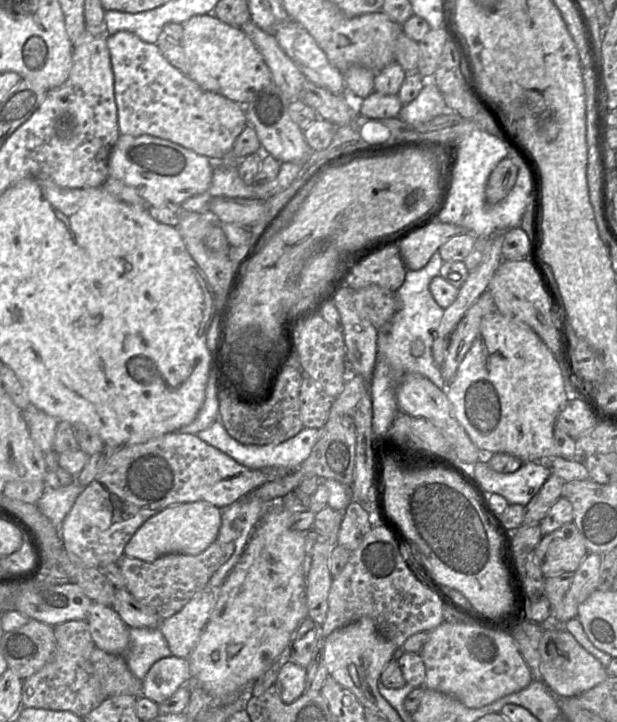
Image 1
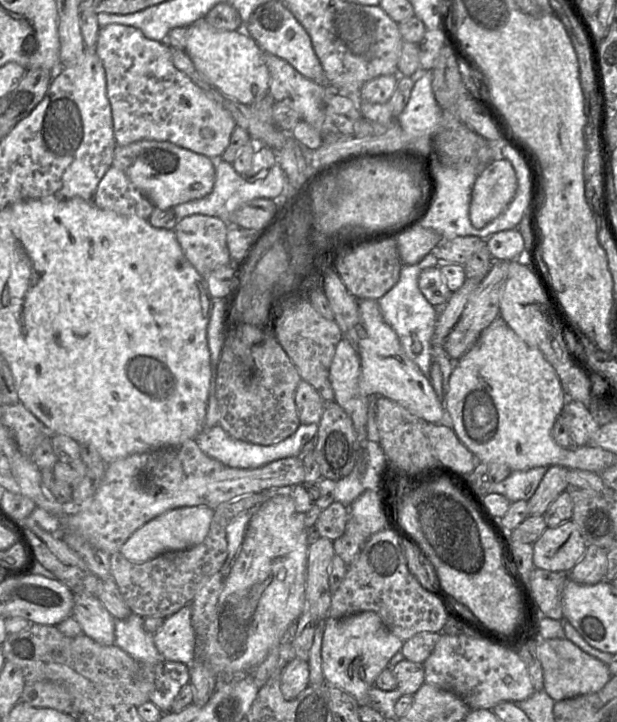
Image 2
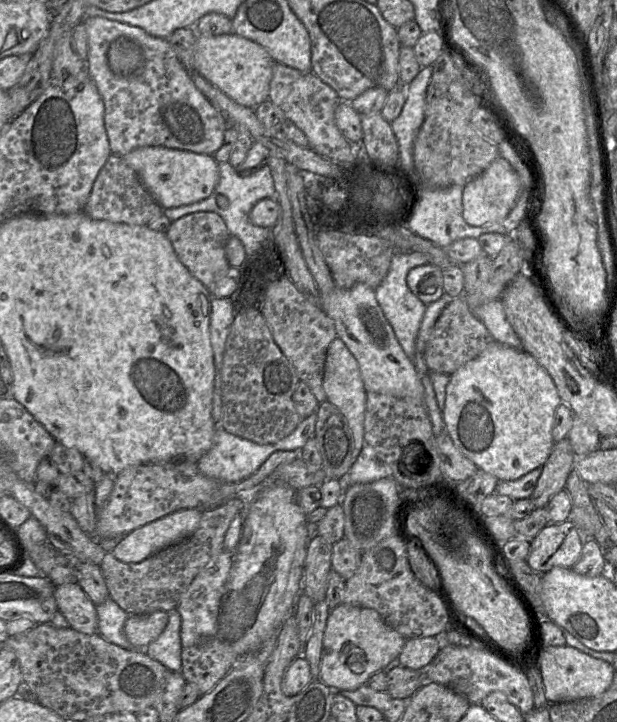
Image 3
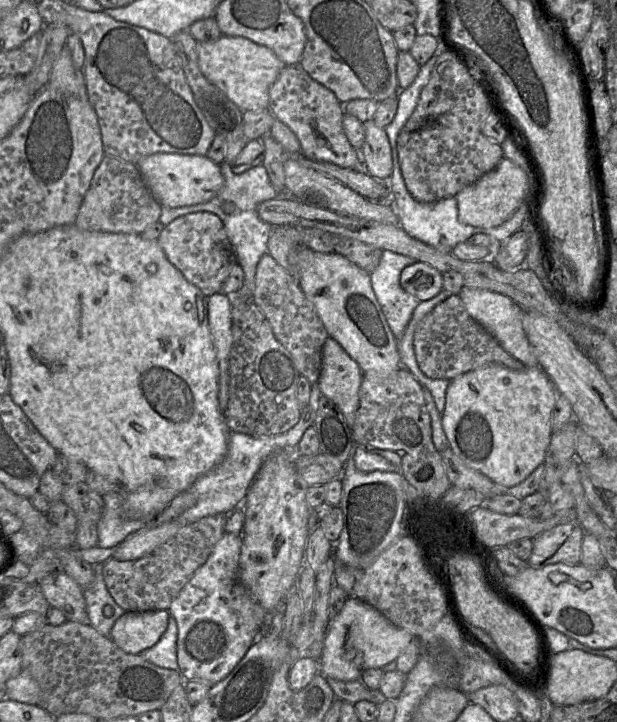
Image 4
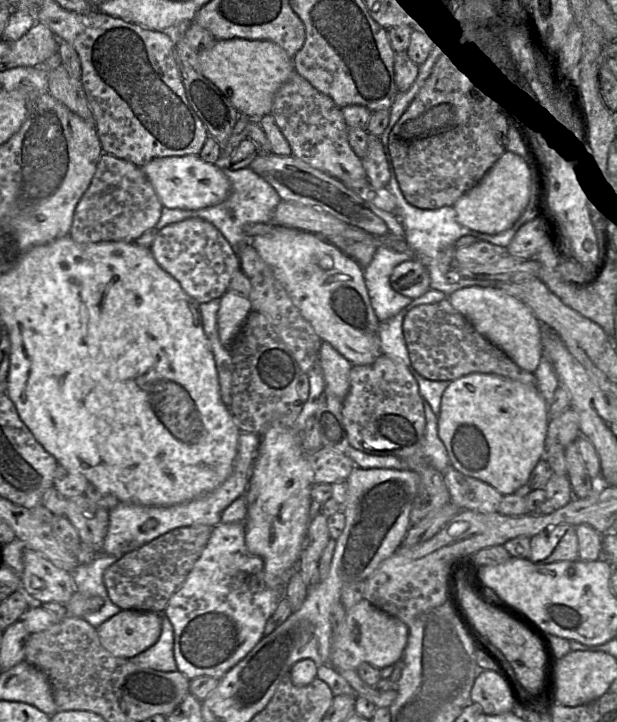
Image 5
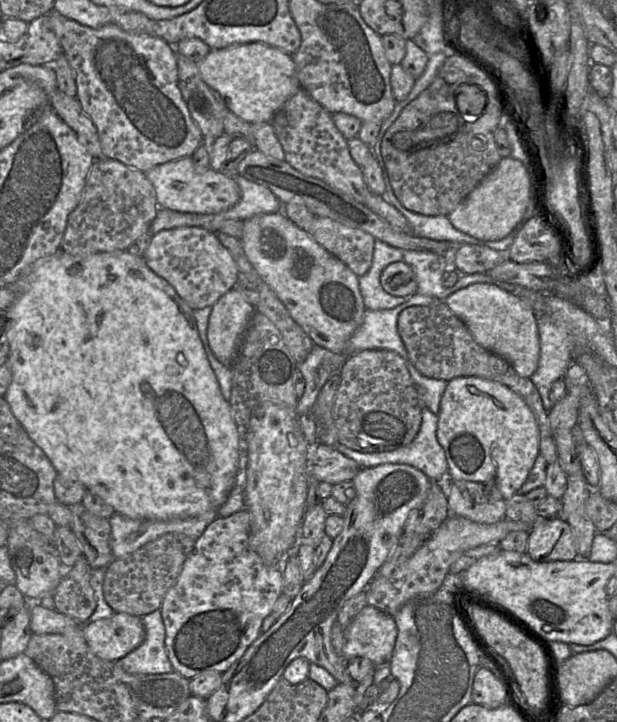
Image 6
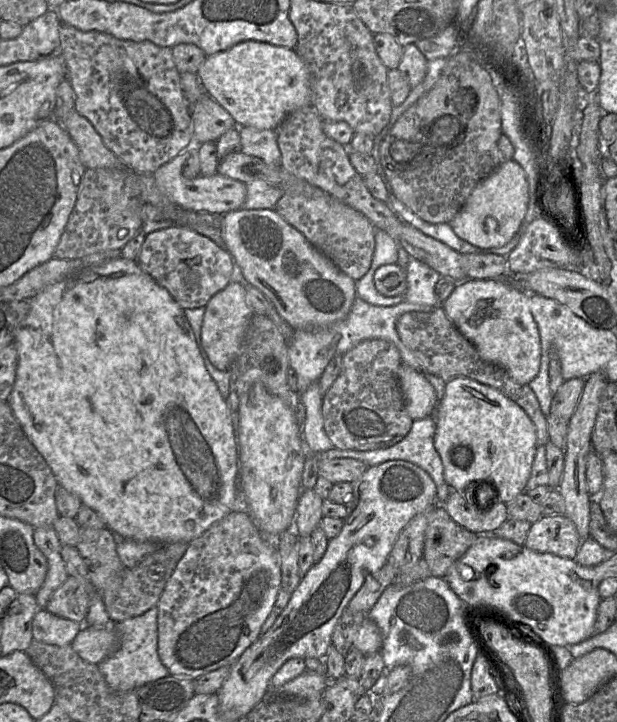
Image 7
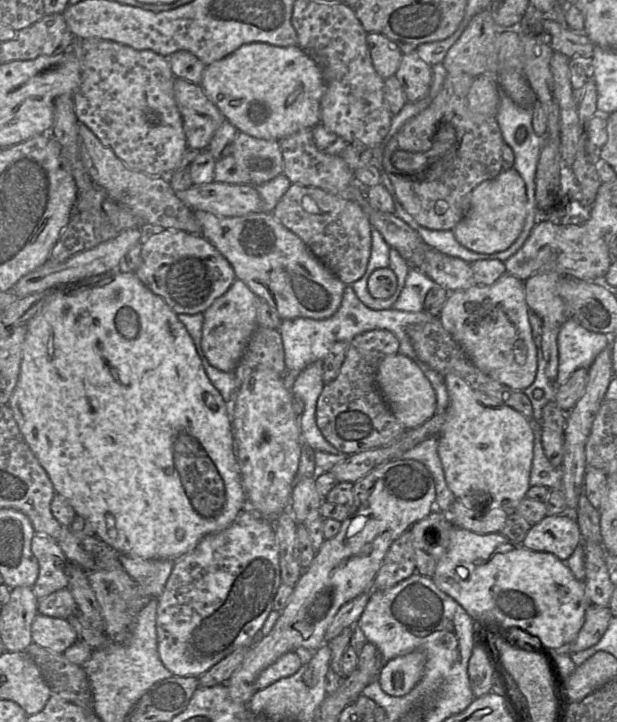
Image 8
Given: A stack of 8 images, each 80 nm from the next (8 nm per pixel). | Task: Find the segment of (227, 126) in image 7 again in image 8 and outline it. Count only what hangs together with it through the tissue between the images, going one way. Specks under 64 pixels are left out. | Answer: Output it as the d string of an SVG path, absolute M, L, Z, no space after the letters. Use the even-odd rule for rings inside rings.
M175 78L173 90L187 148L207 149L215 131L225 122L224 116L207 98L200 84Z

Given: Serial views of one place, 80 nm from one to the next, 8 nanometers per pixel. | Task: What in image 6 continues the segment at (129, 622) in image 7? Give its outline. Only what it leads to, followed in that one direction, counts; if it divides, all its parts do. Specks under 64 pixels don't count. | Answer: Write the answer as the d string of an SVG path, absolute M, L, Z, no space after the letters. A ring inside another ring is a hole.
M160 610L141 617L145 640L135 650L116 661L130 674L161 675L174 672L165 648L165 627Z

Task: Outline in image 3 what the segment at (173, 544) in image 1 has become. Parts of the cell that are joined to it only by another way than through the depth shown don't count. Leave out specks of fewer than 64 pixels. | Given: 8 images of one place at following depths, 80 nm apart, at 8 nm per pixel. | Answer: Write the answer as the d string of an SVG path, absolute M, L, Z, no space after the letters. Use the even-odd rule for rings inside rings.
M181 509L143 525L124 536L111 553L121 562L139 563L190 536L202 511L207 510Z

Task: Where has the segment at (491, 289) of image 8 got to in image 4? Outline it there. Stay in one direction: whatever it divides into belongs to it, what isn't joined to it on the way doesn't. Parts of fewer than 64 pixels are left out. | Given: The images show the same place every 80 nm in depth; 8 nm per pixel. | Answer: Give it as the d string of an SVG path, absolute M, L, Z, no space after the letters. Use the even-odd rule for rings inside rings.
M462 287L458 293L466 311L479 325L492 335L500 346L525 367L537 367L538 360L522 325L523 308L509 297L488 290Z

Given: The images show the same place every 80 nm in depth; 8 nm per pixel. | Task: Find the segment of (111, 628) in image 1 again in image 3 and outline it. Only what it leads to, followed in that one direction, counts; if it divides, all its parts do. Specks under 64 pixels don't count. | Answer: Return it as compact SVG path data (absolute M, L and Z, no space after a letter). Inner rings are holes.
M78 583L56 586L54 597L58 611L67 619L71 628L88 635L98 633L96 605Z

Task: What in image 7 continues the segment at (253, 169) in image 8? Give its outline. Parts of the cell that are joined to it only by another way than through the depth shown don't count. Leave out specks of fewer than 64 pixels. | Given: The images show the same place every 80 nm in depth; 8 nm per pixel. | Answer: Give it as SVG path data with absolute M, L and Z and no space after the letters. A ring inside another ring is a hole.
M240 127L241 152L272 166L281 166L281 153L274 130Z

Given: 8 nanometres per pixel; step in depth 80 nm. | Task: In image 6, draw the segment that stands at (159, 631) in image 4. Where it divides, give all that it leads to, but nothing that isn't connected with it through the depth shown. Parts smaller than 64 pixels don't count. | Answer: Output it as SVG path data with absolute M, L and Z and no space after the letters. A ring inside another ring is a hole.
M115 613L108 619L102 619L82 626L84 638L90 650L106 661L118 661L139 647L145 640L145 629L141 617L126 613Z

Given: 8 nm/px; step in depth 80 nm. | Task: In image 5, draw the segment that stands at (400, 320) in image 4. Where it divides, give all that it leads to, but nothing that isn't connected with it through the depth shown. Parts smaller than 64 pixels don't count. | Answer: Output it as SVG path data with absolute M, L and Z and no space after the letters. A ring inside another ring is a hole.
M379 246L375 249L370 264L363 269L370 304L380 322L394 317L414 300L395 292L389 282L393 269L411 259L413 259L413 254L399 253Z

